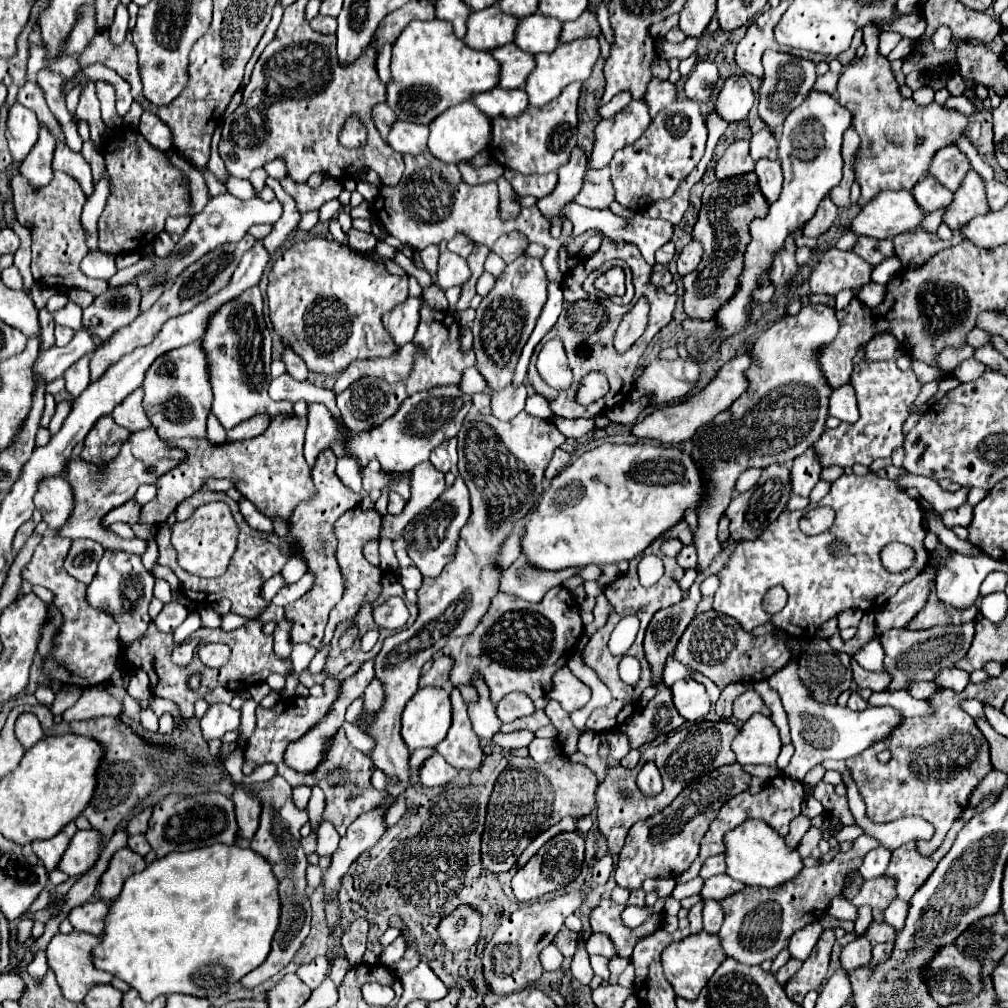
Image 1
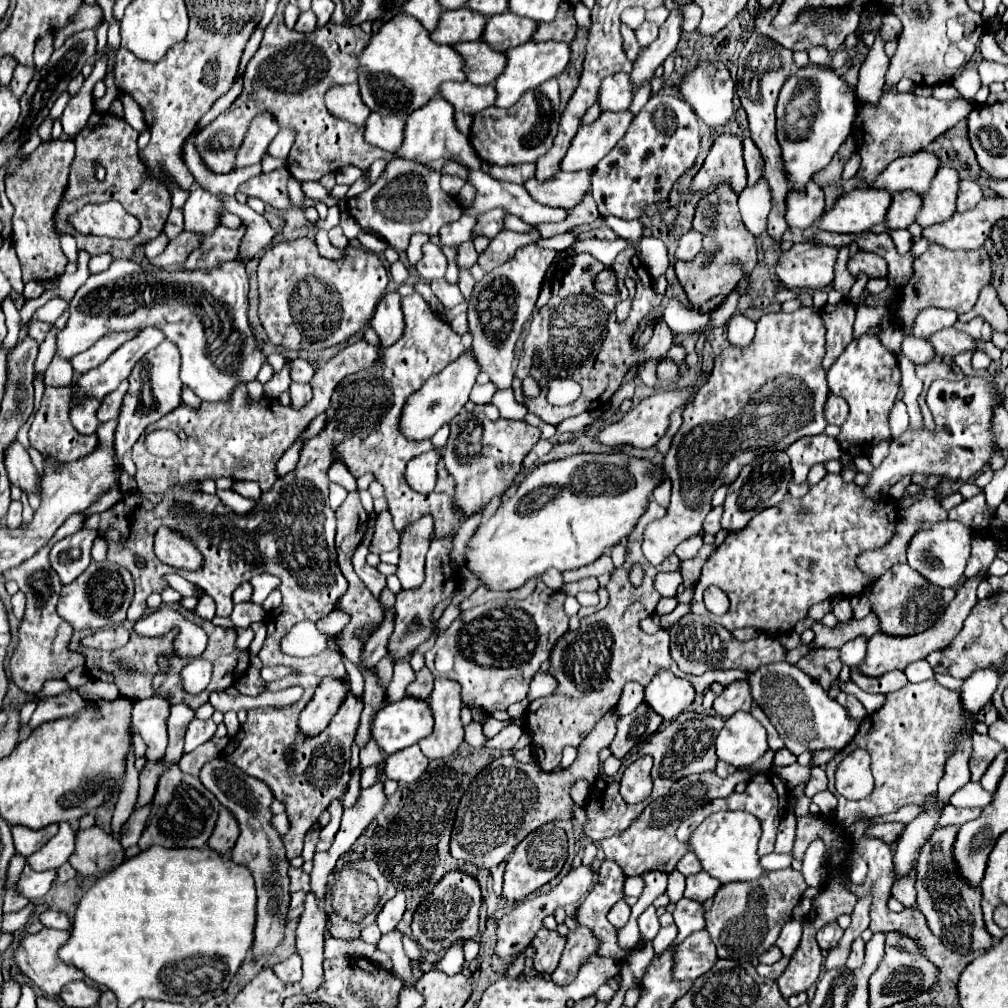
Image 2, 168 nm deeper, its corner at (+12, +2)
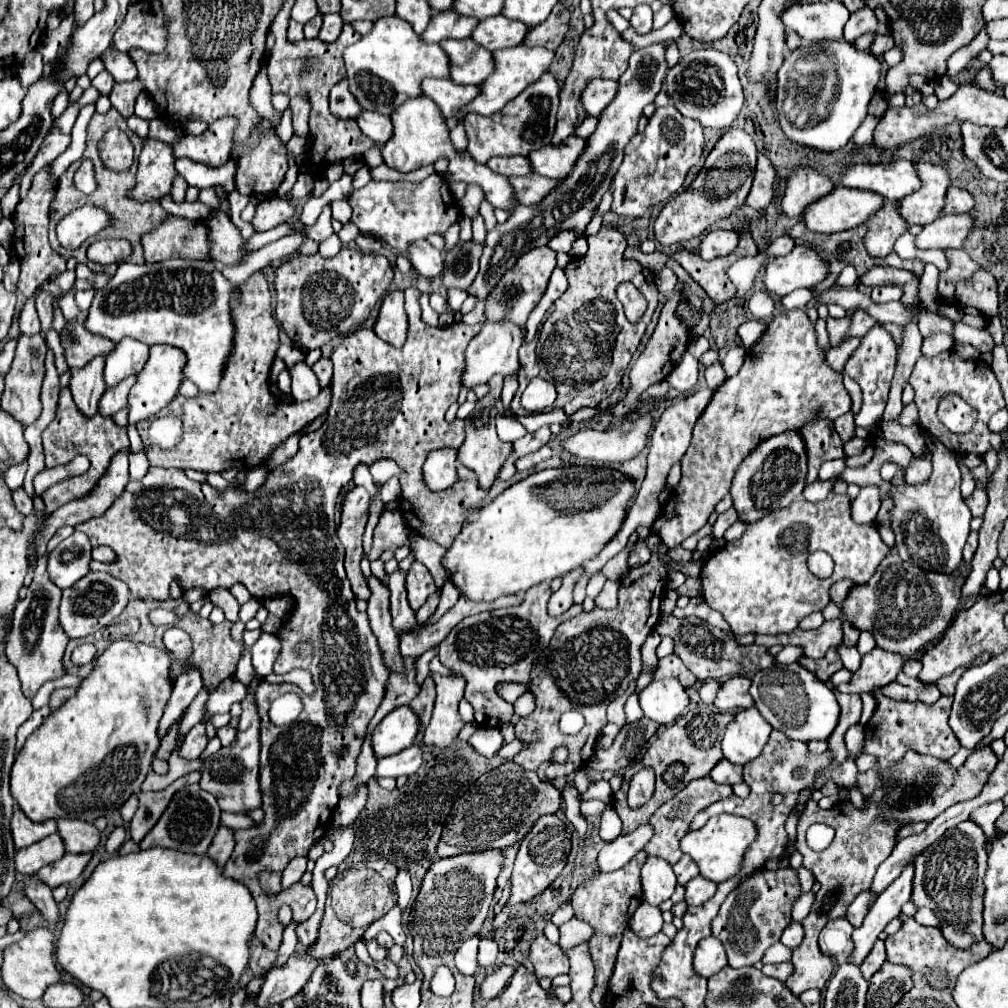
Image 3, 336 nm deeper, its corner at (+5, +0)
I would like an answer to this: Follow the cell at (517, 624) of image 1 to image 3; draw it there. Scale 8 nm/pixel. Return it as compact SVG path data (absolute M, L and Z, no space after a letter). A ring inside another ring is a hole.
M549 582L537 584L531 590L527 590L523 604L469 616L465 620L461 620L449 632L449 636L439 644L439 660L447 668L461 672L467 680L465 700L475 708L475 722L479 726L499 728L501 724L511 720L513 704L503 702L503 698L497 696L497 692L495 692L497 682L501 682L501 680L529 682L531 666L533 666L537 654L543 648L547 648L555 628L561 622L583 612L581 604L573 604L563 616L551 618L547 614L549 596L551 596Z

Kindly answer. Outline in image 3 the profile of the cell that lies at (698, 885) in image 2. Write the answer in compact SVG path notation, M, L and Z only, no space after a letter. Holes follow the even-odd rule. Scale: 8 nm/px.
M695 876L691 882L685 884L685 902L691 904L691 906L699 906L701 902L707 902L715 890L717 890L717 884L711 882L711 880L705 880L703 876Z

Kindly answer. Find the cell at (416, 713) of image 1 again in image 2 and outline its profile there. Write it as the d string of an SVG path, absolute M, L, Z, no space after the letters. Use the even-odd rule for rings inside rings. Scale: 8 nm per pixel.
M404 696L384 706L374 718L374 738L384 754L400 752L430 736L434 716L426 700Z

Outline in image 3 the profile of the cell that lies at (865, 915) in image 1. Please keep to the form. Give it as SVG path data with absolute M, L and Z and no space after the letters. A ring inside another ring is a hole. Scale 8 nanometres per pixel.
M989 746L975 750L959 770L951 770L945 760L907 752L895 764L895 770L891 770L891 786L887 786L887 790L879 786L871 794L871 798L865 798L863 808L857 808L851 802L837 802L833 808L821 810L815 800L807 802L807 808L797 824L795 848L803 854L803 866L815 874L815 880L821 884L821 890L815 894L817 898L811 906L809 916L801 922L805 928L805 938L801 946L793 950L795 972L785 982L795 996L799 996L809 988L821 990L835 972L833 960L821 954L817 946L817 936L829 920L845 916L849 904L855 900L857 894L871 888L877 866L891 854L897 842L895 838L899 828L919 820L931 822L949 806L979 796L995 766L997 766L997 756ZM815 822L825 822L835 830L831 846L825 848L823 852L813 852L809 846L805 846L805 830Z

